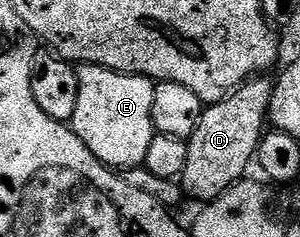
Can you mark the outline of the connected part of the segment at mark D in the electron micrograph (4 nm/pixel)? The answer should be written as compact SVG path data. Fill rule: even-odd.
M252 77L243 86L236 87L227 98L219 103L210 104L204 110L197 129L187 140L187 160L181 176L181 186L188 200L200 199L200 204L206 205L224 195L231 186L248 174L247 166L250 163L252 166L259 150L259 141L263 138L269 123L272 90L273 83L270 78L267 80L267 77Z

